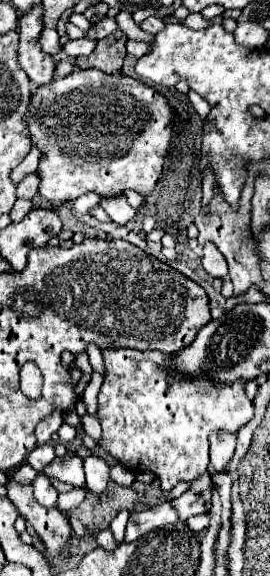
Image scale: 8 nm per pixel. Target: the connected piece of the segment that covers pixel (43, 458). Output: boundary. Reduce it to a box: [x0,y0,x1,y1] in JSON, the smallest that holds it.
[27,444,55,472]

